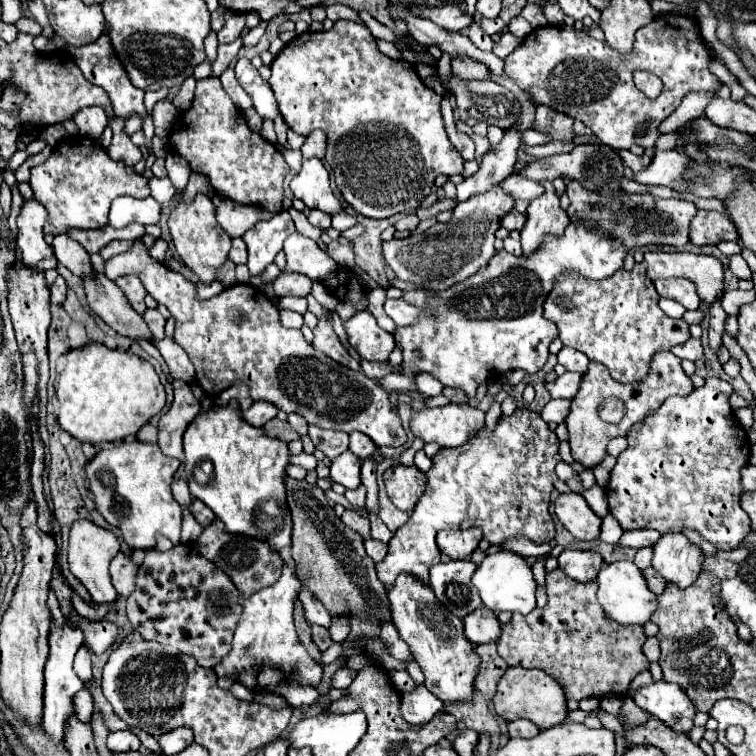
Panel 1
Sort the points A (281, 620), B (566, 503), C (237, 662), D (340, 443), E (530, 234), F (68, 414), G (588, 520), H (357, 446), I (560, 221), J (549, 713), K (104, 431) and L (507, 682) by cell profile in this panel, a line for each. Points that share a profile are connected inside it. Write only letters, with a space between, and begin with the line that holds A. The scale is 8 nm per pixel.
A C
B G
D
E I
F K
H
J L

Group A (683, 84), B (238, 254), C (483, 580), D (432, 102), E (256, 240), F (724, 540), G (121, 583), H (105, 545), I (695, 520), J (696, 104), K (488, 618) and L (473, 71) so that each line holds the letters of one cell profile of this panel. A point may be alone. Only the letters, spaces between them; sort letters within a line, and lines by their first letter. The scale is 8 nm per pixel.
A
B
C
D
E
F I
G
H
J
K
L

